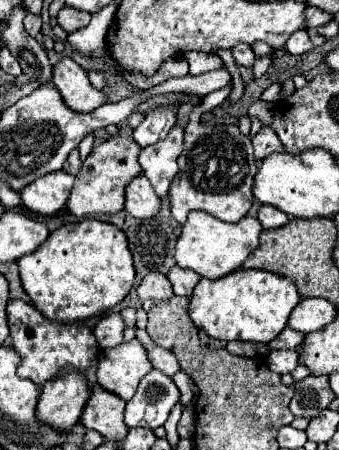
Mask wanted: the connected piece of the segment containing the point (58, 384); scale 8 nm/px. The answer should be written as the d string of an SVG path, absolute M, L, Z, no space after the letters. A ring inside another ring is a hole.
M72 370L64 372L42 386L36 404L36 418L58 432L68 432L80 420L88 396L90 388L86 386L84 374Z

